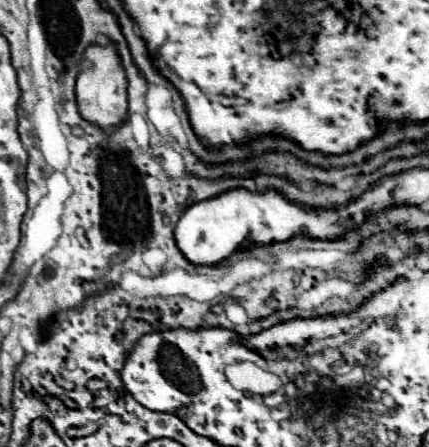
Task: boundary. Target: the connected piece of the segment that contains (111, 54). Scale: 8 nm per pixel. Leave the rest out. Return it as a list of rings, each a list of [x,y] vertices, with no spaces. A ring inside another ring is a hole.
[[[111,43],[91,45],[85,51],[85,57],[93,61],[93,69],[83,71],[77,77],[75,95],[77,95],[77,105],[79,105],[81,117],[85,121],[89,121],[91,125],[97,125],[101,129],[123,125],[129,117],[129,111],[127,111],[127,81],[125,81],[123,69],[119,65],[119,57],[117,57],[115,47]]]

